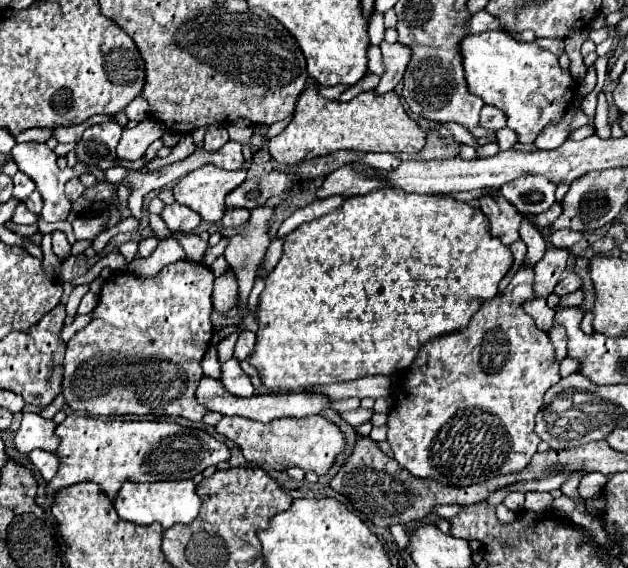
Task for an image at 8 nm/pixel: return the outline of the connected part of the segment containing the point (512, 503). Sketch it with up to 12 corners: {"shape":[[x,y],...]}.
{"shape":[[508,493],[502,501],[510,511],[520,511],[524,495]]}

